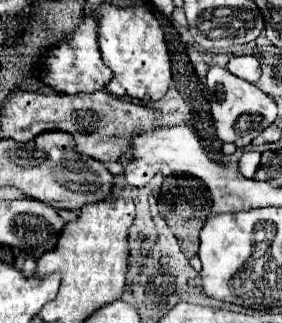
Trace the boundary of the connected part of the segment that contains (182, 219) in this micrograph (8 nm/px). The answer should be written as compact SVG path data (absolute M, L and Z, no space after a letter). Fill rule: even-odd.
M167 177L161 185L161 195L159 195L159 213L175 233L181 251L185 253L187 259L197 255L199 249L199 231L211 213L211 193L203 181L193 179L193 177Z

